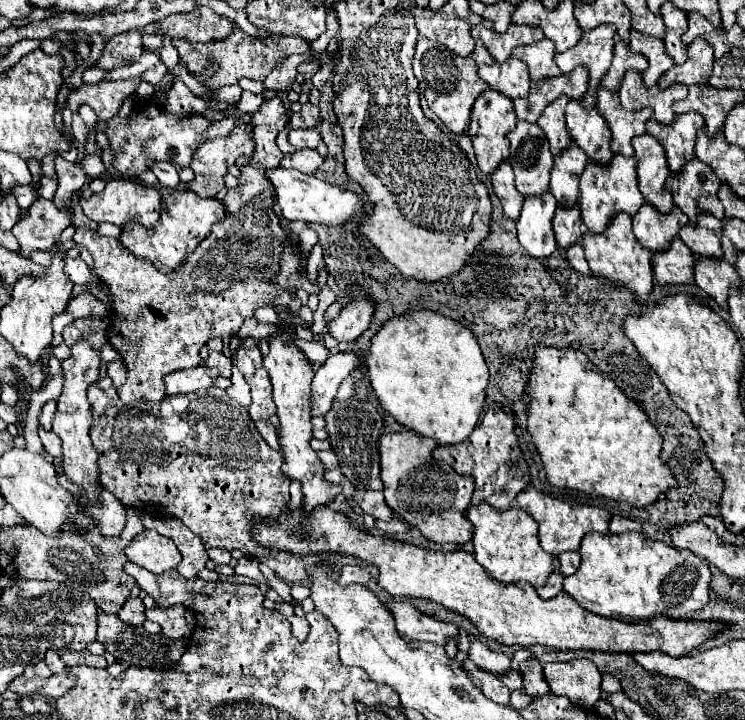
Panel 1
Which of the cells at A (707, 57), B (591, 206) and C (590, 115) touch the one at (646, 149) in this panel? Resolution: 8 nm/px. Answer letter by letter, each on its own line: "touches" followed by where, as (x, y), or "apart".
A: apart
B: touches (637, 179)
C: apart

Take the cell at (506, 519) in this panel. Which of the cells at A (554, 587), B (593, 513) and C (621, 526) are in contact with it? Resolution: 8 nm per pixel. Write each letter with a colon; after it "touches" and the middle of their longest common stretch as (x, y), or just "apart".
A: touches (547, 578)
B: touches (537, 530)
C: apart

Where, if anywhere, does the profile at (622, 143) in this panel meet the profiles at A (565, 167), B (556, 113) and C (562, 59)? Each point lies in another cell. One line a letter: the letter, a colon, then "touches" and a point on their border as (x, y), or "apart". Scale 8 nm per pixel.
A: apart
B: apart
C: touches (596, 95)

